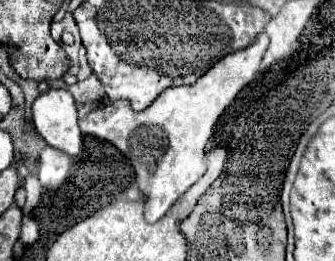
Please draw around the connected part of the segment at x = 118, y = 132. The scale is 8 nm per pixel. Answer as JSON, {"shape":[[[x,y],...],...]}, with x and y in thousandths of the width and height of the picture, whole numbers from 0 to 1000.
{"shape":[[[776,126],[746,180],[663,218],[663,234],[621,264],[579,326],[501,333],[430,425],[388,418],[388,387],[322,387],[322,372],[233,410],[236,490],[245,510],[328,540],[382,609],[394,602],[388,625],[400,640],[403,693],[436,770],[436,847],[460,854],[490,831],[490,816],[525,778],[525,762],[549,732],[561,732],[561,716],[579,709],[579,693],[603,670],[609,579],[633,494],[669,418],[699,387],[699,372],[764,295],[782,218],[800,188],[800,157],[800,134]]]}

